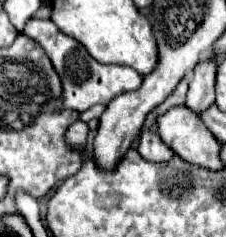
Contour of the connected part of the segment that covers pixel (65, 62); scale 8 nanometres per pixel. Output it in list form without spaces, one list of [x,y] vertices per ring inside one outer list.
[[[29,20],[25,24],[23,34],[27,34],[31,40],[35,40],[45,54],[49,56],[53,68],[57,70],[63,86],[63,108],[65,110],[77,110],[85,112],[87,108],[95,104],[109,104],[111,98],[115,98],[121,92],[133,91],[141,86],[141,76],[133,68],[125,66],[107,66],[89,56],[85,52],[83,44],[77,44],[71,36],[65,36],[51,20]]]

